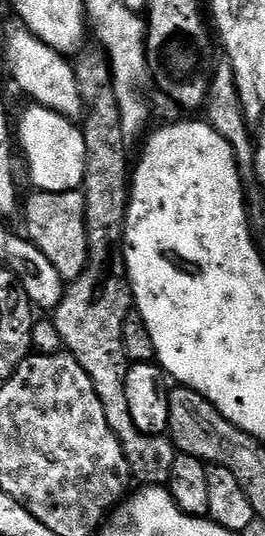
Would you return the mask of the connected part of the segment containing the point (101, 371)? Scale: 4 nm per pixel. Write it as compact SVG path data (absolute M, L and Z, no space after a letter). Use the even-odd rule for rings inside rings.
M86 46L74 58L73 66L77 77L79 91L87 104L87 112L83 119L84 135L87 149L87 173L81 188L87 206L87 268L81 277L70 280L63 292L63 300L53 309L55 315L55 331L63 338L68 352L83 368L85 373L95 382L97 393L103 402L109 425L115 430L115 436L121 441L123 452L130 463L132 476L143 485L164 486L170 482L173 461L177 450L170 436L143 434L133 421L129 412L129 397L126 396L127 368L129 360L123 344L125 317L132 314L133 296L131 280L127 278L127 260L125 258L125 236L129 218L129 152L123 145L123 129L121 129L120 109L115 97L110 60L102 46Z

